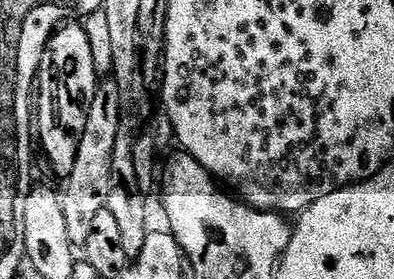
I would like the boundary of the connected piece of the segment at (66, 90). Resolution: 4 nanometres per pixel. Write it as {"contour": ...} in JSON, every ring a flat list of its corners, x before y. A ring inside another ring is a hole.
{"contour":[[68,23,56,30,48,40,38,74,38,104,34,109,34,125,38,130,38,145,44,148,48,161,60,179,67,179,74,171,78,159,78,143,82,143,82,131,86,131,86,115,98,84,98,72,94,63,85,26]]}

